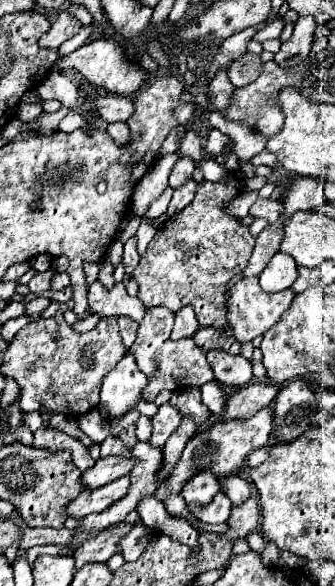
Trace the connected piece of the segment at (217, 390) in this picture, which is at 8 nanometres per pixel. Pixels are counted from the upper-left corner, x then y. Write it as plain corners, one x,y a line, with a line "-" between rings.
213,380
213,382
209,382
209,384
205,384
203,386
203,390
201,390
203,394
201,394
201,402
209,408
209,412
223,412
223,402
227,400
227,396
225,396
225,392
221,390
221,386
219,386
219,382
217,380

